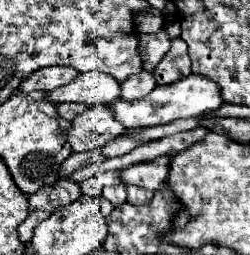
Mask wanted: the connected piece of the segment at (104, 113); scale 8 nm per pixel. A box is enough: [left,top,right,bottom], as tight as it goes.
[68,105,126,151]

